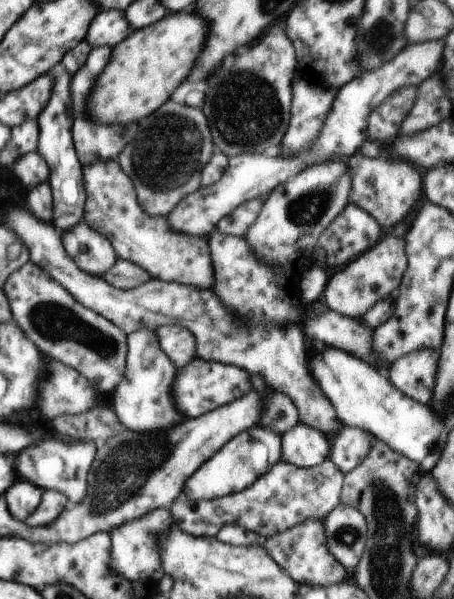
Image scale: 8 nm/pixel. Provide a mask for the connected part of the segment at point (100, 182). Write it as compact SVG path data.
M117 160L84 165L83 181L86 193L83 221L112 243L118 258L136 262L150 272L150 278L212 290L215 270L207 238L174 232L166 217L146 214L138 202L134 183L122 172Z

